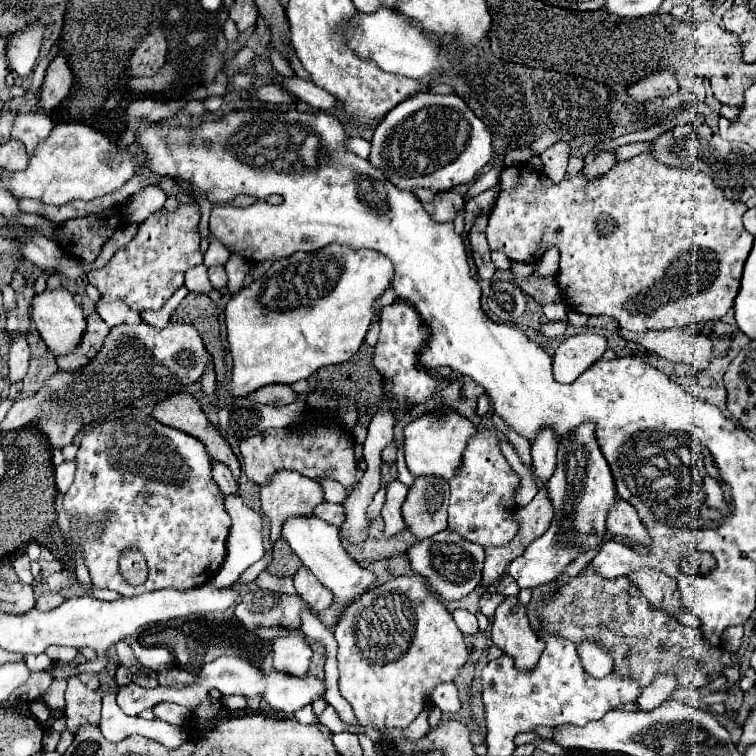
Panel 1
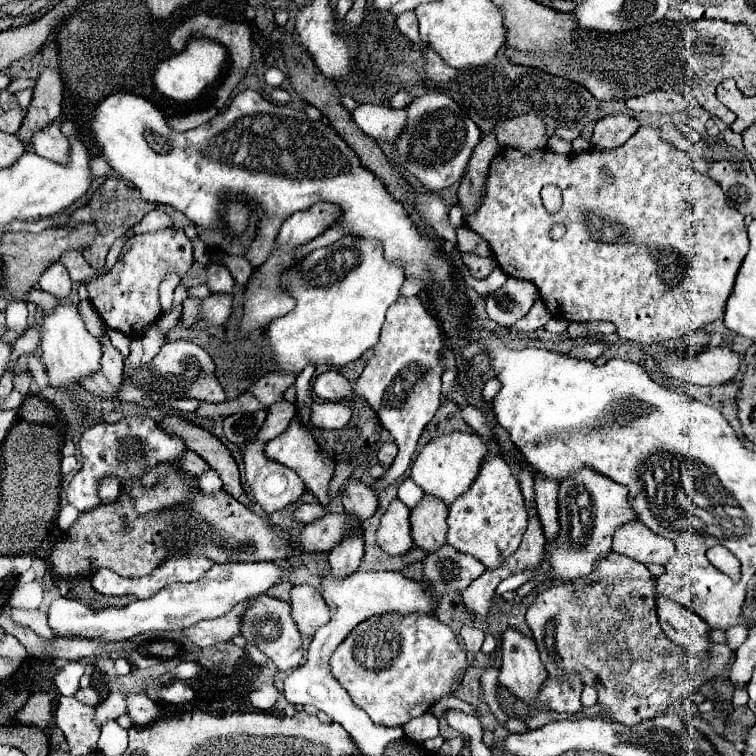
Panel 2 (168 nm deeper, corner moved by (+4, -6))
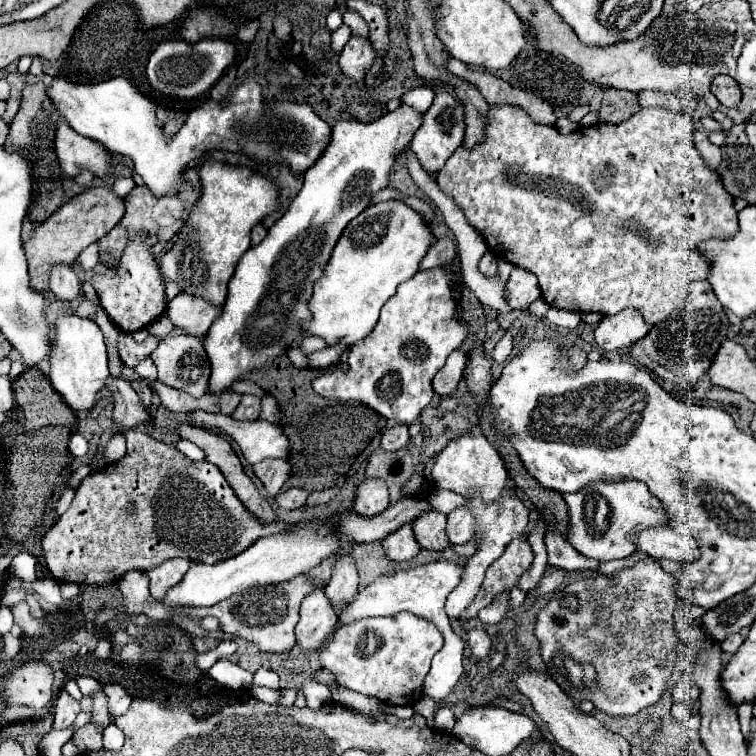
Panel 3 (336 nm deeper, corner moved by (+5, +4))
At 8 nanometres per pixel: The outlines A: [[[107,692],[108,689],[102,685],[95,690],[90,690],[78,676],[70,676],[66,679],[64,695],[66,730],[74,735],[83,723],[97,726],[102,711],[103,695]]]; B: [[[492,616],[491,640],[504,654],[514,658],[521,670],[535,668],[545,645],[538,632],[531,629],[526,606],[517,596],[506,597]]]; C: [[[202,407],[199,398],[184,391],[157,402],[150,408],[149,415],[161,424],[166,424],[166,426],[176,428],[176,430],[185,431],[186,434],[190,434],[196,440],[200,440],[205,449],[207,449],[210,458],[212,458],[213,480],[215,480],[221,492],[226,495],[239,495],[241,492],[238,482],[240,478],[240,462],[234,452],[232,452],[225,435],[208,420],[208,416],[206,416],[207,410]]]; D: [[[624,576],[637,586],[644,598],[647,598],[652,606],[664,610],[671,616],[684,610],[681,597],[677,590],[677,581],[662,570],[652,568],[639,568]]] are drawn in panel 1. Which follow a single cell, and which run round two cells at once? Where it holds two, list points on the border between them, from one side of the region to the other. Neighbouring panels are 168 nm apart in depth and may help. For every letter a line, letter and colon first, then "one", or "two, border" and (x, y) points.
A: one
B: one
C: two, border (212, 461), (224, 463), (237, 479)
D: one

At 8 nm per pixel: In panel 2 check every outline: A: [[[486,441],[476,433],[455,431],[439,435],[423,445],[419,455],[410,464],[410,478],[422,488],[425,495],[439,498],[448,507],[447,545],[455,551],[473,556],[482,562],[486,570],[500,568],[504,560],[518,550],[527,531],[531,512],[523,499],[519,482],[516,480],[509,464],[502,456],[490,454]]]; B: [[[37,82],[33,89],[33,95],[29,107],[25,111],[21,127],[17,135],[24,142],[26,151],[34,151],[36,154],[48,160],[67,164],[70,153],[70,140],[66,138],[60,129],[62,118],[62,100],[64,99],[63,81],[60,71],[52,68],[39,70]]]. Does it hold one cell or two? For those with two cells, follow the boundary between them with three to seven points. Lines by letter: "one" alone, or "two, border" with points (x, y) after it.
A: two, border (489, 452), (484, 457), (472, 483), (447, 506)
B: two, border (59, 120), (46, 125), (31, 138), (32, 150)

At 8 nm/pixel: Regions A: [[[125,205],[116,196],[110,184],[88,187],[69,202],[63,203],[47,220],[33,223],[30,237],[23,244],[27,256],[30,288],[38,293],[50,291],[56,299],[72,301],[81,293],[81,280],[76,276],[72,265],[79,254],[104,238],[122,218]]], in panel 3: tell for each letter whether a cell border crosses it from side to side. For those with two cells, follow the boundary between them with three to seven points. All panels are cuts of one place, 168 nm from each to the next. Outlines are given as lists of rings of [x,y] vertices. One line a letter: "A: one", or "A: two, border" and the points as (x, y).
A: two, border (71, 266), (69, 264), (56, 263), (49, 269), (49, 290)

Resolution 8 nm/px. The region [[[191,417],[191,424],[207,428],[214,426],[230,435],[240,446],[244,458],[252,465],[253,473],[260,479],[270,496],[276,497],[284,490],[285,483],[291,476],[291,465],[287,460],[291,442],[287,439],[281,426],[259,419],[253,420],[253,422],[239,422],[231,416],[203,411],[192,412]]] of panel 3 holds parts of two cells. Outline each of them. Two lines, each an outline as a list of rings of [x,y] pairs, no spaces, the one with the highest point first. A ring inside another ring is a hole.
[[[203,411],[192,412],[191,417],[191,424],[207,428],[214,426],[230,435],[250,465],[267,458],[289,457],[291,442],[279,425],[259,419],[239,422],[231,416]]]
[[[267,458],[252,465],[252,471],[260,479],[270,496],[276,497],[284,490],[291,476],[291,465],[287,459]]]

